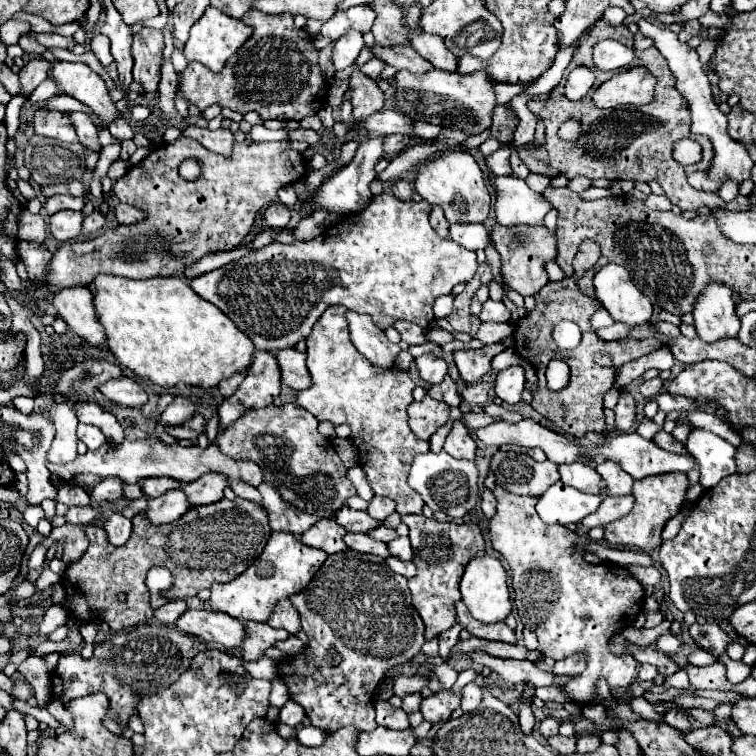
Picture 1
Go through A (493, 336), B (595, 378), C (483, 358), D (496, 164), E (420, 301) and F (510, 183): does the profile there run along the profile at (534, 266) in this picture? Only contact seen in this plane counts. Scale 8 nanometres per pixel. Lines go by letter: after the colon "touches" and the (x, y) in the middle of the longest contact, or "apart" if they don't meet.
A: apart
B: touches (540, 288)
C: apart
D: apart
E: apart
F: touches (518, 224)

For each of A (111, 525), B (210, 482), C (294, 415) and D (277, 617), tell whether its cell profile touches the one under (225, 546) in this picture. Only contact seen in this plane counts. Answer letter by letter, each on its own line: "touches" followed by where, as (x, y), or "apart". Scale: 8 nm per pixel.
A: touches (109, 539)
B: touches (209, 503)
C: touches (267, 517)
D: apart

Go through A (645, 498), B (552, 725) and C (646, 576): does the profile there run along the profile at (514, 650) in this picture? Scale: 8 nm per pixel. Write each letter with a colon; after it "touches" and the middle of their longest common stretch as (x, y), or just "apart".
A: apart
B: apart
C: apart

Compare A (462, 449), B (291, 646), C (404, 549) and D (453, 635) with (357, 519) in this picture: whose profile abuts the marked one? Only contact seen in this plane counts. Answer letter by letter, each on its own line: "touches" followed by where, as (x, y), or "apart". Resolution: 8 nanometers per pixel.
A: apart
B: apart
C: apart
D: apart

